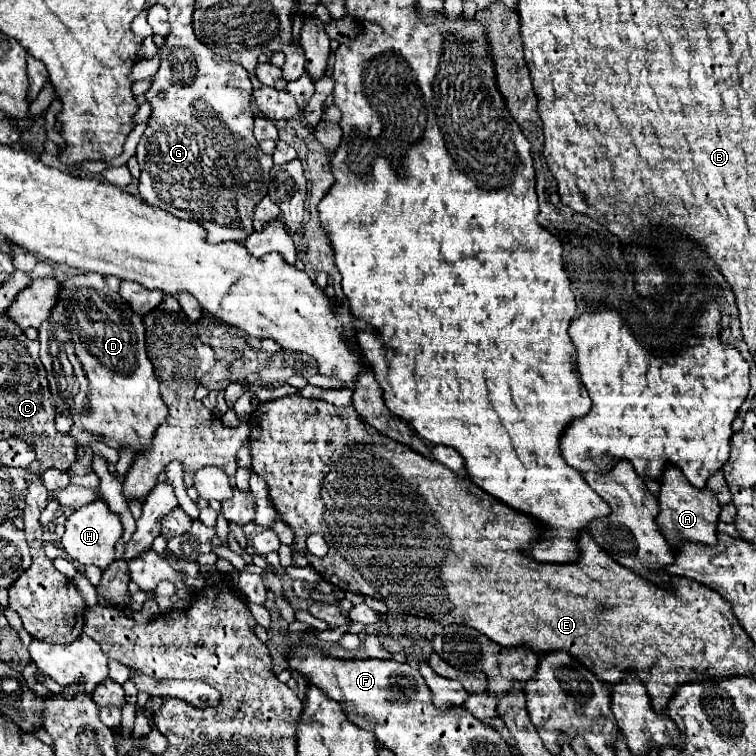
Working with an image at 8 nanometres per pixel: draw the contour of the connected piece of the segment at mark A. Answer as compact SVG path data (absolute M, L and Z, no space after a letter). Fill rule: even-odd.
M666 465L664 473L660 477L658 507L660 507L660 513L656 517L656 523L672 547L678 547L680 541L716 545L716 521L718 521L718 513L720 513L720 503L718 503L716 495L708 487L704 487L704 495L702 495L696 487L692 487L684 479L682 471L674 465Z

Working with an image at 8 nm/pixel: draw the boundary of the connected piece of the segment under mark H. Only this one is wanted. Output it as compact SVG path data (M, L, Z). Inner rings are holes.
M100 495L96 503L88 503L88 507L78 507L68 519L66 519L66 531L62 535L62 547L66 553L74 559L78 559L82 565L96 565L100 569L106 569L114 561L114 545L122 537L122 523L118 513L110 511L108 503Z

